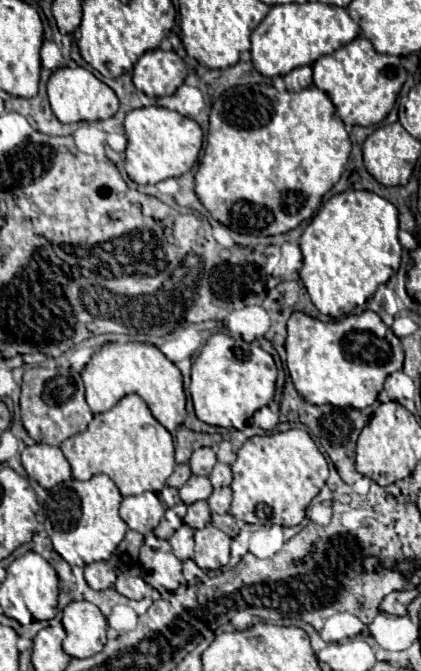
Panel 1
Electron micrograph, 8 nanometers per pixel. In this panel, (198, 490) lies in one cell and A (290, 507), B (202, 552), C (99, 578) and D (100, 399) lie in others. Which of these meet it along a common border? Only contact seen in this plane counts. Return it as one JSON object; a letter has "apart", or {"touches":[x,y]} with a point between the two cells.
{"A":"apart","B":"apart","C":"apart","D":"apart"}

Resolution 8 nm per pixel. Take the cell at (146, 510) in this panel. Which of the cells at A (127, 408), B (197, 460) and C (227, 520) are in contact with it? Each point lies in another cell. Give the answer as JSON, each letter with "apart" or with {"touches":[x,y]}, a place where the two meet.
{"A":{"touches":[141,492]},"B":"apart","C":"apart"}

